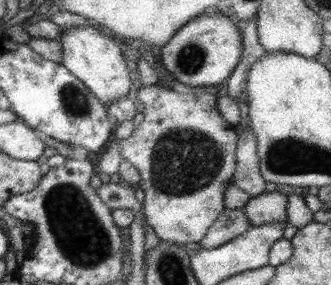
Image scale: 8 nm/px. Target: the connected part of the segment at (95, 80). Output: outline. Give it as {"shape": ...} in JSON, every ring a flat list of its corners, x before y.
{"shape":[[90,26,83,28,61,28,59,48,61,48,60,63,67,71,79,79,81,84,99,100,101,105,109,105,111,101,126,97,132,87,129,79,130,70,125,66,121,51,113,41,112,35,105,37,105,33,97,32]]}

